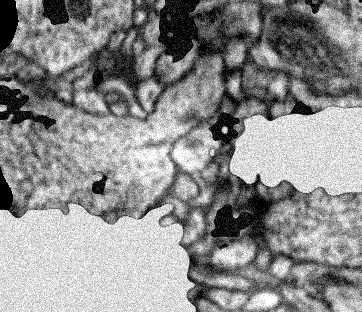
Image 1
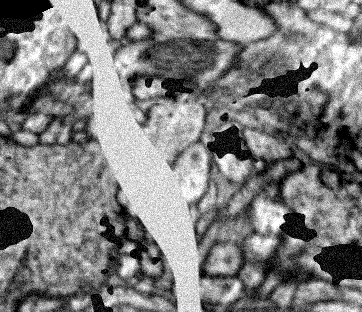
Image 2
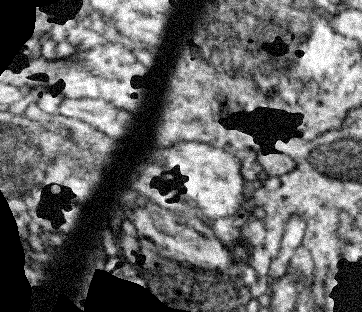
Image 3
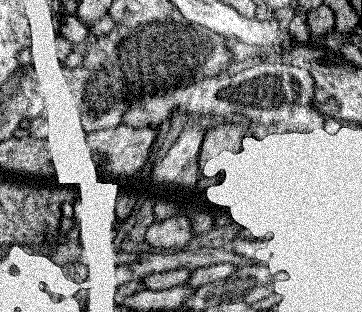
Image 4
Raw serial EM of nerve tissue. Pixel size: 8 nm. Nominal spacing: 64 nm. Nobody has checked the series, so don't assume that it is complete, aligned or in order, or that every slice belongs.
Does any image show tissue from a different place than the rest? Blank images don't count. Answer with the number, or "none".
3

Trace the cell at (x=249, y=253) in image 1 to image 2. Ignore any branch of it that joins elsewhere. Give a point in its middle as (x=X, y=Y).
(x=212, y=292)

